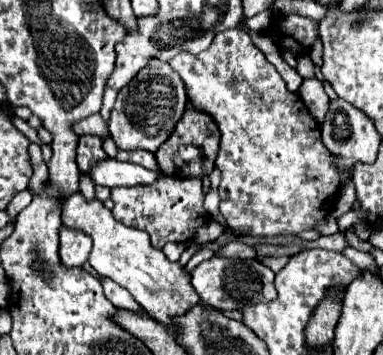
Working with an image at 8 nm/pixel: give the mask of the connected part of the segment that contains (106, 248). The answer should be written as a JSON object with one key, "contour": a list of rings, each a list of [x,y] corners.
{"contour":[[[80,192],[72,194],[64,202],[62,222],[64,226],[84,230],[92,238],[94,246],[88,258],[90,266],[100,276],[106,276],[120,284],[122,288],[126,288],[134,296],[134,300],[142,306],[142,310],[156,322],[164,324],[168,330],[174,330],[172,322],[174,316],[184,316],[194,306],[202,304],[202,300],[190,286],[190,272],[186,272],[186,268],[180,266],[178,262],[170,262],[162,250],[150,246],[148,234],[142,234],[140,230],[116,222],[112,212],[104,208],[100,200],[88,204]]]}

